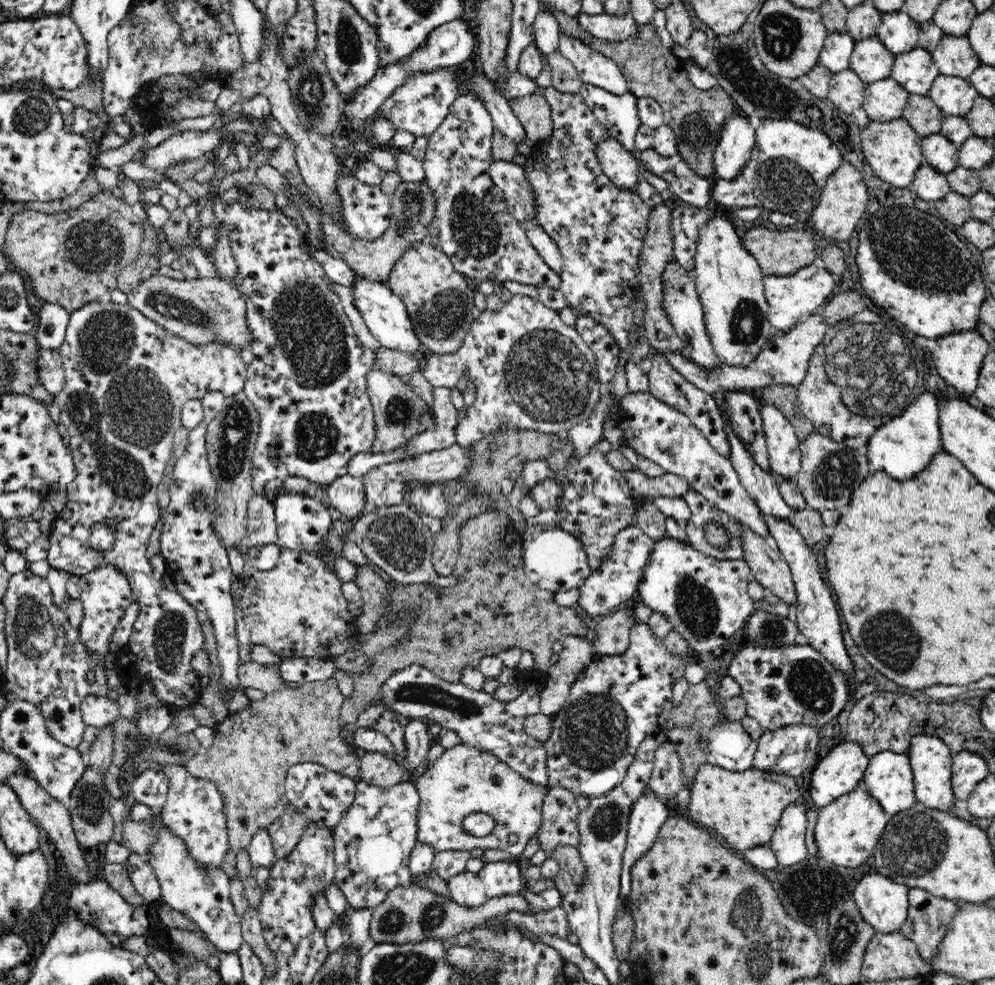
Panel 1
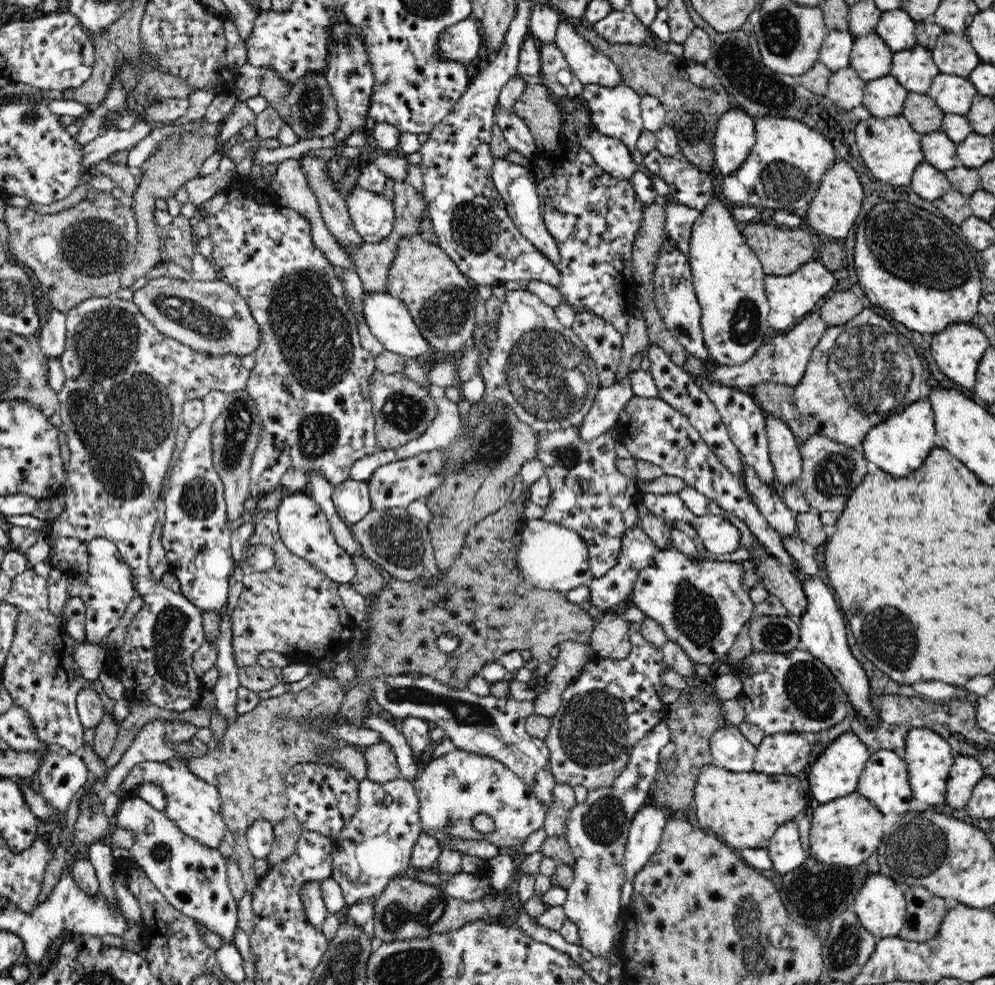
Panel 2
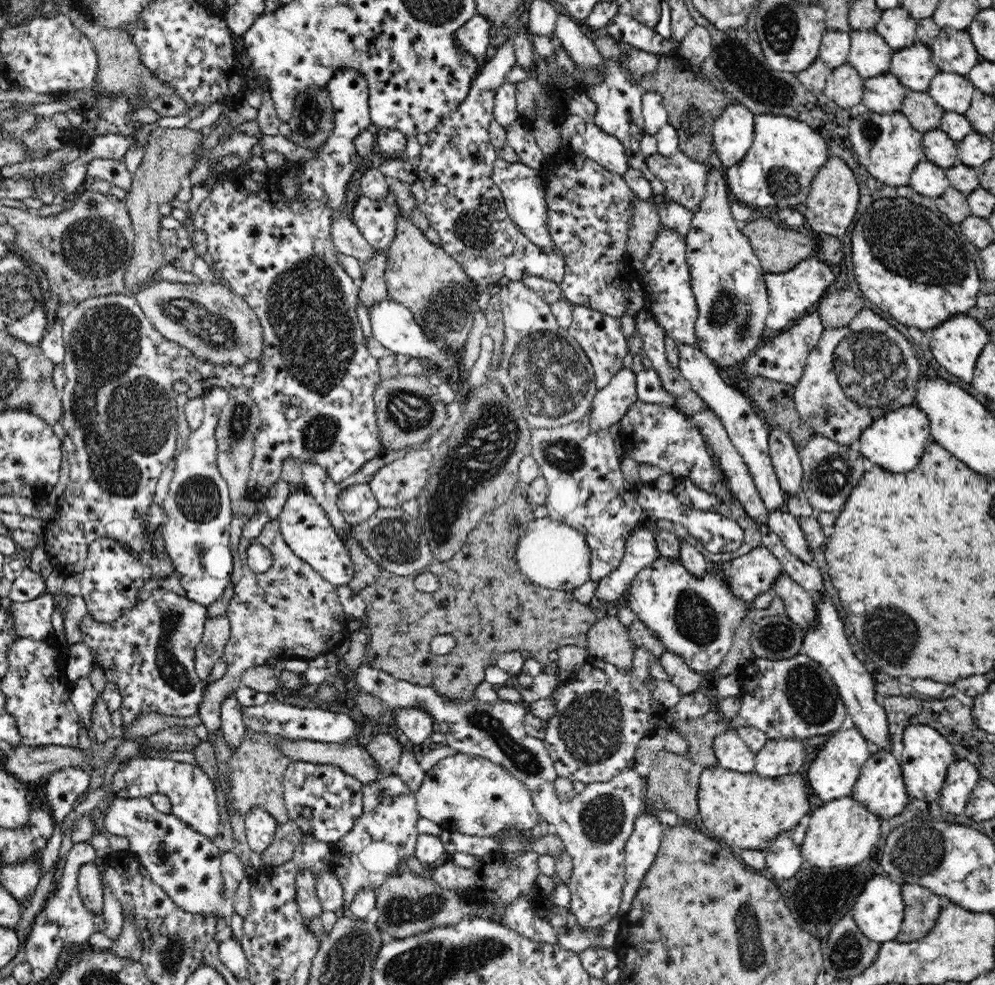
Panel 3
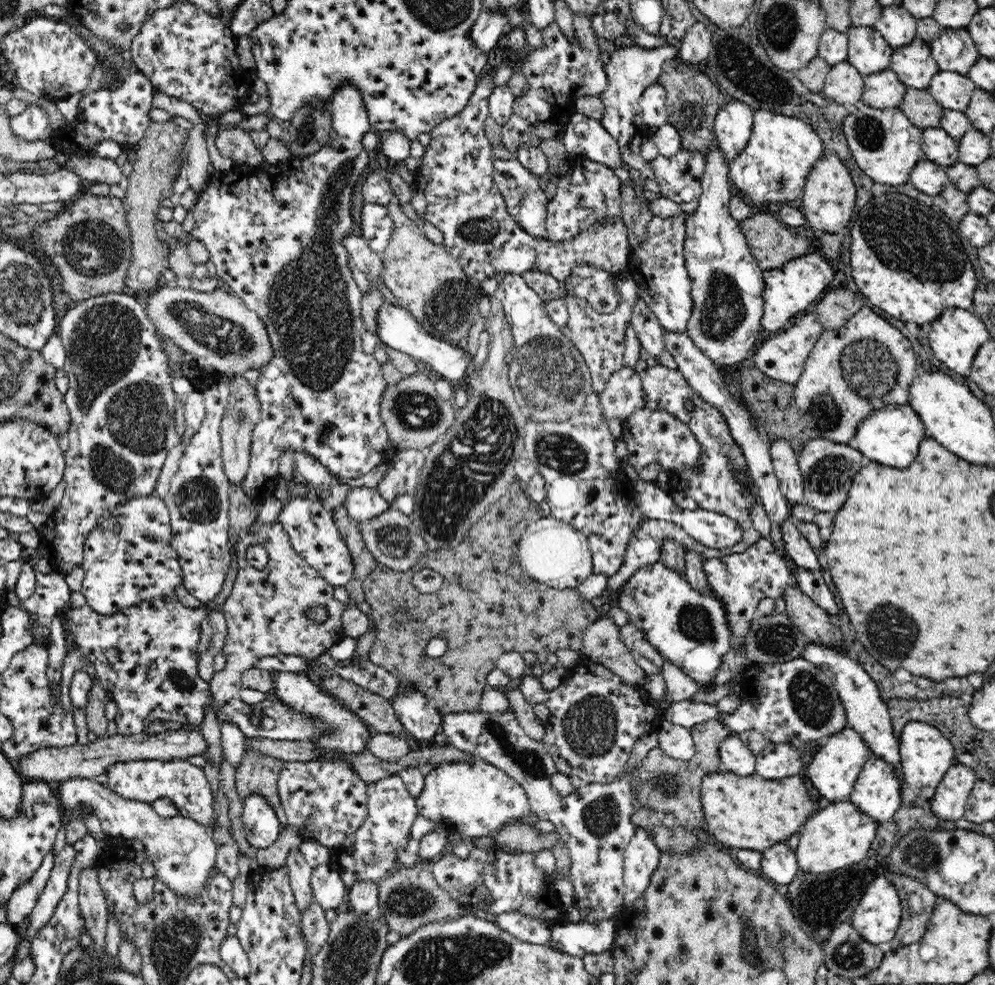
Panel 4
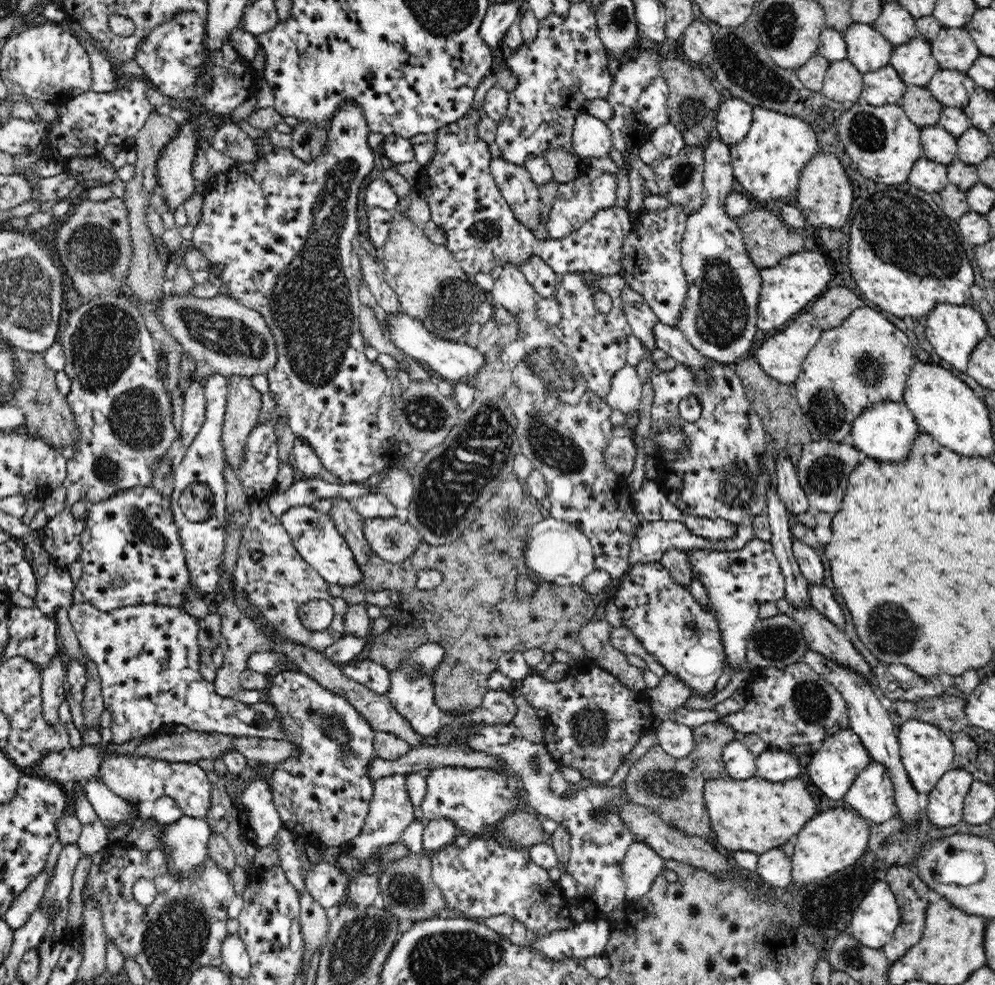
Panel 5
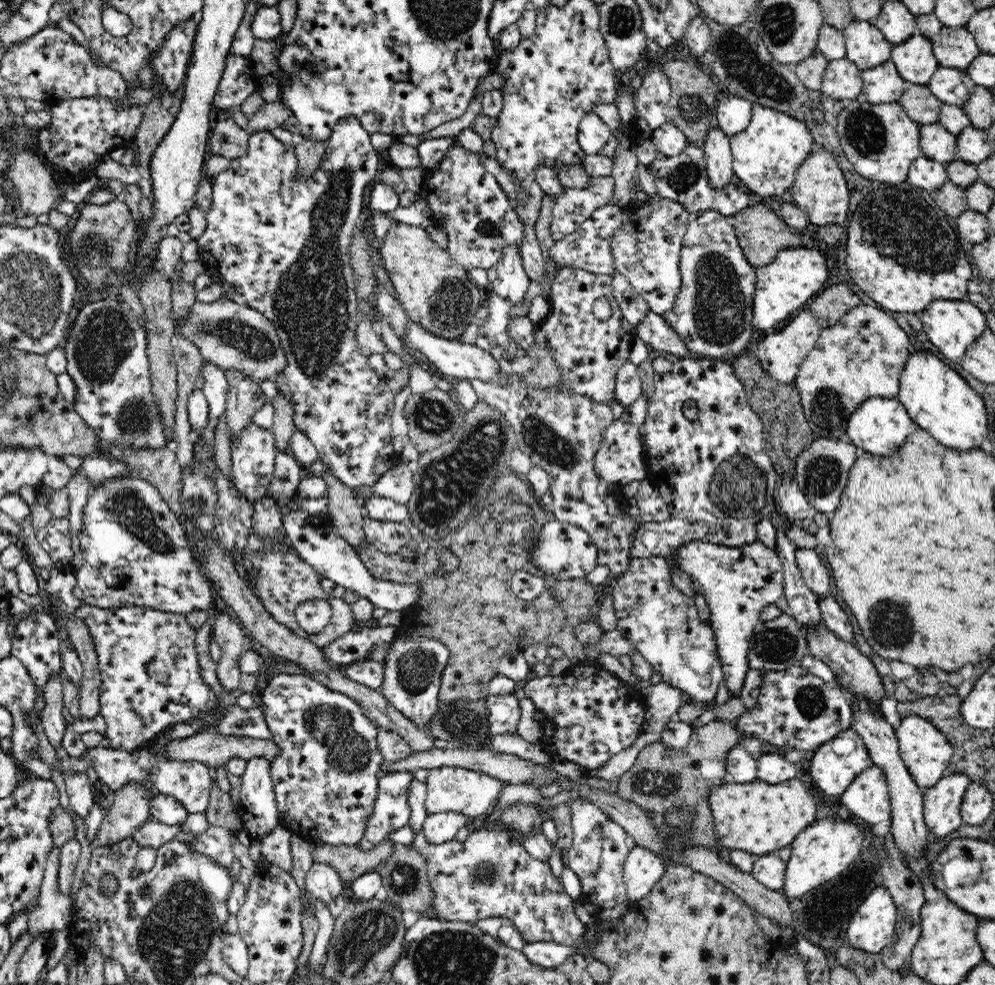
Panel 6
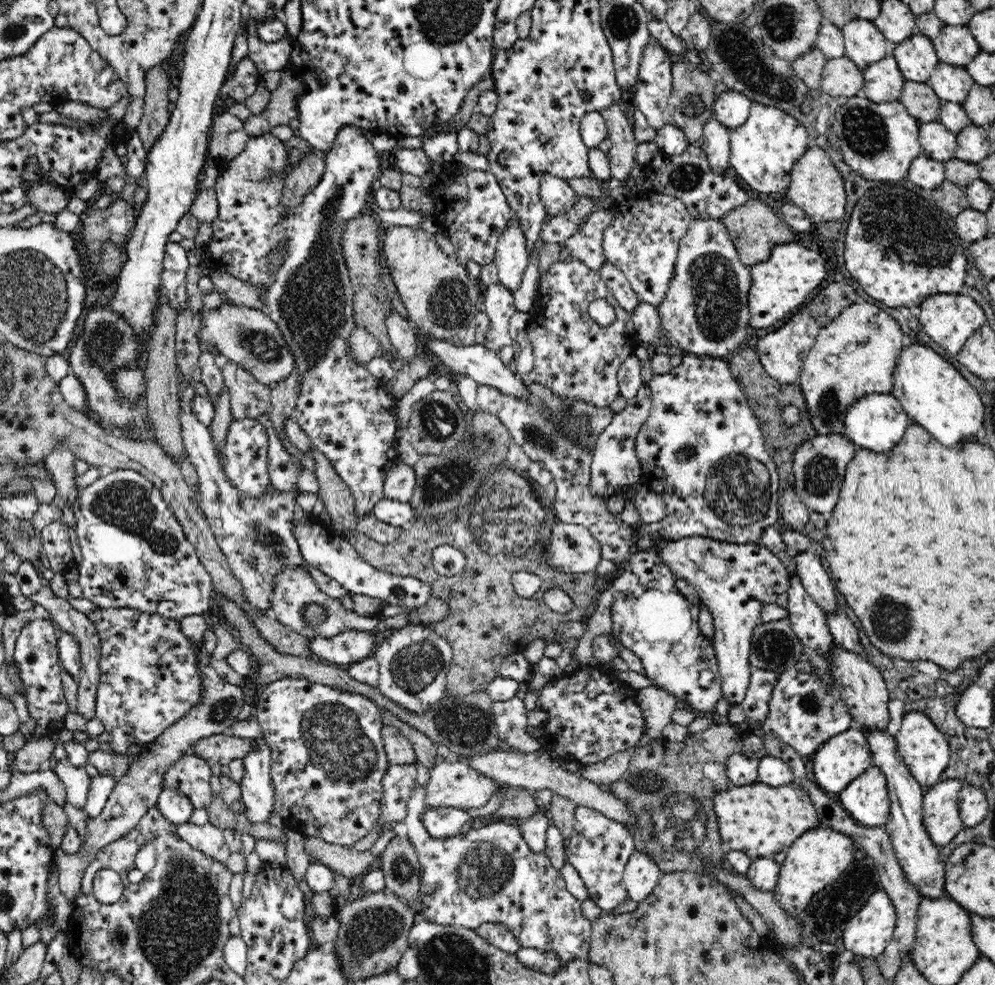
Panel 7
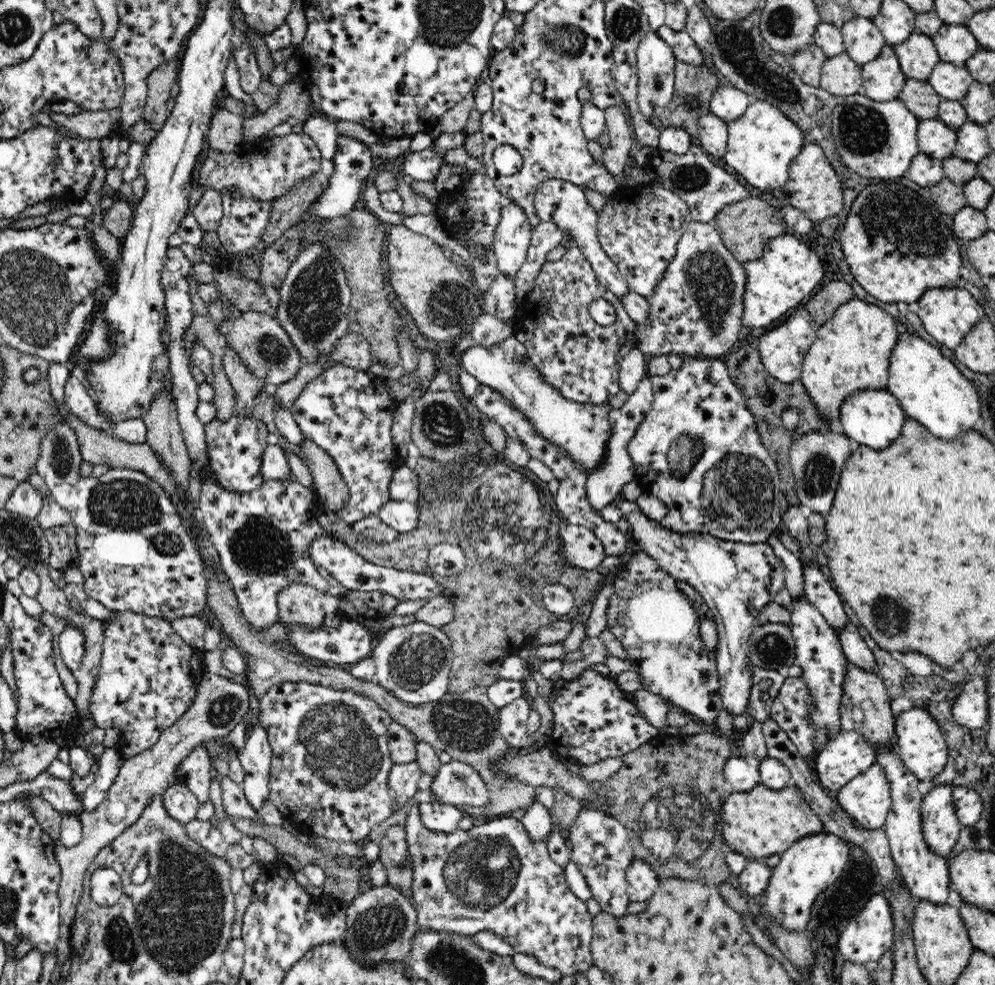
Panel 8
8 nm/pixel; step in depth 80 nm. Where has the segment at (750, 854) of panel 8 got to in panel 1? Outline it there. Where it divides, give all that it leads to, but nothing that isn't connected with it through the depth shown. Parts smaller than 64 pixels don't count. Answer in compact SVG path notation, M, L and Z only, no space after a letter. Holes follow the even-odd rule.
M710 759L699 766L689 795L686 812L690 821L702 828L716 830L715 834L720 834L726 844L730 844L733 849L741 851L768 844L780 816L782 816L782 810L790 802L801 798L800 788L796 785L794 777L790 775L776 774L772 771L758 770L753 767L742 770L742 772L736 772L716 766Z

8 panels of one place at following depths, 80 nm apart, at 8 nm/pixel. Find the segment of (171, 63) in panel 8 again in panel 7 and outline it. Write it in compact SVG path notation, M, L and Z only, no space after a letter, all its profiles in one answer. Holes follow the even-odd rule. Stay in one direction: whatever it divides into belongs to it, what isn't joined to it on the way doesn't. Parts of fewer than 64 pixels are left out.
M165 63L150 68L146 72L145 83L143 116L136 128L136 133L142 139L144 149L148 154L158 142L162 132L166 130L171 118L170 110L168 110L171 102L168 101L167 95L173 85L173 80L165 68Z

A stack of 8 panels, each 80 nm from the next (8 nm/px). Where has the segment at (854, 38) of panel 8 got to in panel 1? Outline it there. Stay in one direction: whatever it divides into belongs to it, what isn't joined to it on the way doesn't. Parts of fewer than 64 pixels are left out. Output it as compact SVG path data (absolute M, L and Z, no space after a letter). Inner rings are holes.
M868 37L855 41L849 58L849 68L867 85L891 77L895 54L891 53L879 39Z

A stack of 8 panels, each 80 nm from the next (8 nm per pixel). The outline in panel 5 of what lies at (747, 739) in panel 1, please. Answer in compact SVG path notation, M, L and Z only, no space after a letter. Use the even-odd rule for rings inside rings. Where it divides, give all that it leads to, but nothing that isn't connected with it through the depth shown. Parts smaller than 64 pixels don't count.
M740 737L724 746L722 760L723 772L732 778L746 780L756 772L755 757Z

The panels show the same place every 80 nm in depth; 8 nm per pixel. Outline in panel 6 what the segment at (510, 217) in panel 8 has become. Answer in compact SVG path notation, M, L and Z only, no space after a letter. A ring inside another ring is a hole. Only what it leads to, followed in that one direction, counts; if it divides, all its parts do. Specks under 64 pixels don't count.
M506 247L497 262L497 277L490 285L488 291L508 299L512 307L519 307L524 303L530 278L522 266L522 257L516 247Z

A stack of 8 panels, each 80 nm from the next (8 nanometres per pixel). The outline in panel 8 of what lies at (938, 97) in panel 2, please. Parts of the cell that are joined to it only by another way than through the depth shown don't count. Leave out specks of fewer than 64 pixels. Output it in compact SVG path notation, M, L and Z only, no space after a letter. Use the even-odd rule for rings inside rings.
M938 62L927 81L942 100L962 101L968 94L974 78L965 66Z

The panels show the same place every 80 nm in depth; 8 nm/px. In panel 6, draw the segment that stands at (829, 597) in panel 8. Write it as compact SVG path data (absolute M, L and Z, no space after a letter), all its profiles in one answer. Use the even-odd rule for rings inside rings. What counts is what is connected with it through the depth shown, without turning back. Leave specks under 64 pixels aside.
M796 547L795 558L810 591L817 597L830 595L830 578L821 556L813 549Z

